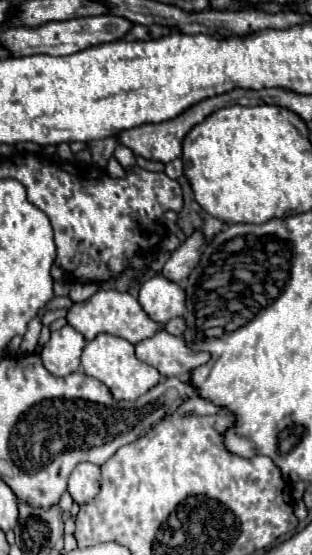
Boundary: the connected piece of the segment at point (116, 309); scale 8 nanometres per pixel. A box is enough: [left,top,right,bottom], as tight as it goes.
[66,288,162,344]

